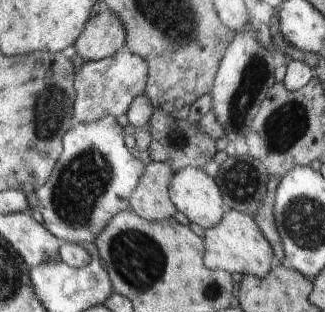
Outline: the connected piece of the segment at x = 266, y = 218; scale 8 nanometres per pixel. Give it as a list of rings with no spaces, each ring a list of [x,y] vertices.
[[[269,176],[265,199],[263,200],[260,210],[258,210],[256,213],[256,216],[253,216],[252,218],[254,218],[254,220],[257,222],[258,228],[260,228],[260,230],[263,232],[263,235],[270,243],[270,246],[274,248],[275,256],[278,257],[280,262],[285,262],[283,244],[276,226],[273,211],[277,186],[279,182],[280,179],[277,176]]]

